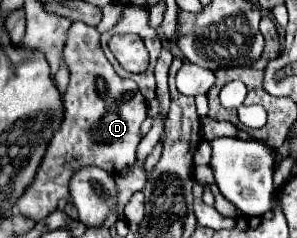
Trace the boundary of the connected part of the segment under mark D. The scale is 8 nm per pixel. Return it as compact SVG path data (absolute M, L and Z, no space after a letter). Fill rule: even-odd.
M73 22L65 42L63 60L69 66L71 80L65 90L65 118L61 128L49 142L35 182L19 198L17 208L33 222L45 220L57 210L59 200L69 200L69 182L73 174L85 166L97 166L111 174L119 174L137 162L137 146L141 142L141 124L147 118L147 102L133 80L121 78L99 44L99 30L85 22ZM97 78L107 80L105 94L97 90Z

